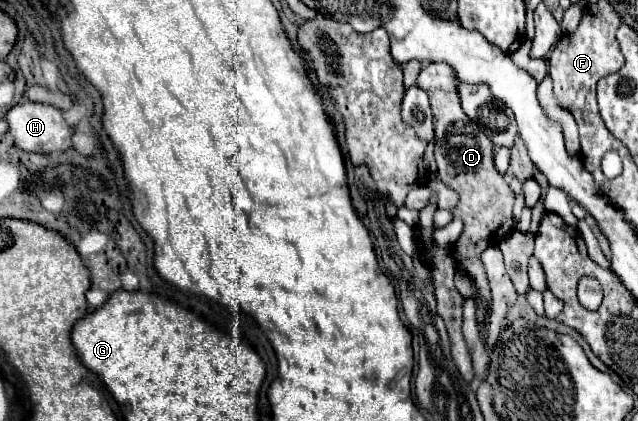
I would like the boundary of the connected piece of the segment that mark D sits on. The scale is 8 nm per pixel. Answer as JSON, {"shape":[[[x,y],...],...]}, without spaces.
{"shape":[[[426,62],[424,68],[420,70],[418,86],[428,92],[430,106],[432,106],[432,112],[434,112],[434,126],[436,126],[434,158],[436,158],[436,164],[438,164],[440,180],[444,184],[452,186],[460,194],[460,202],[452,210],[452,216],[460,216],[464,220],[464,232],[462,232],[462,236],[458,238],[458,242],[454,246],[454,258],[464,266],[464,270],[470,274],[470,278],[478,284],[482,298],[490,300],[490,288],[488,288],[488,282],[486,282],[486,276],[484,276],[484,268],[482,268],[482,262],[480,262],[480,252],[484,248],[488,248],[494,238],[502,238],[514,230],[514,216],[512,212],[514,194],[510,192],[504,176],[498,174],[498,170],[494,166],[494,146],[492,146],[490,138],[484,134],[480,124],[476,124],[474,120],[470,120],[466,116],[466,112],[460,106],[460,96],[458,96],[456,76],[452,74],[452,66],[444,64],[444,62]]]}

